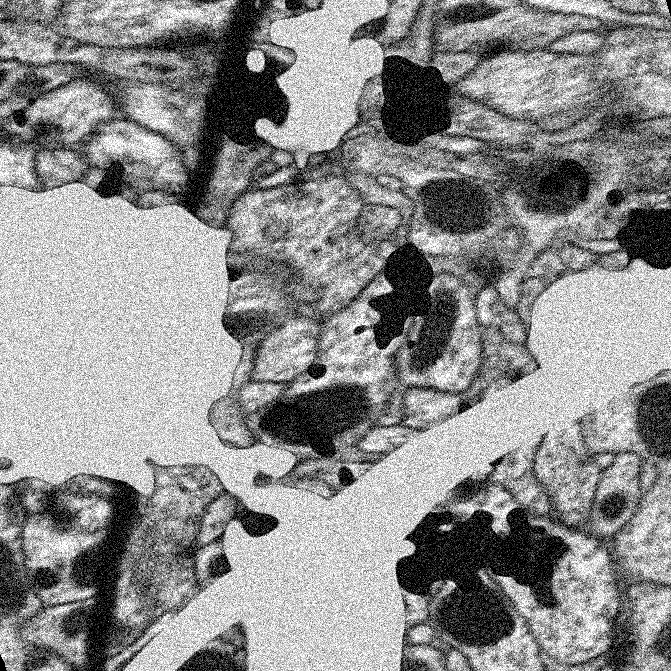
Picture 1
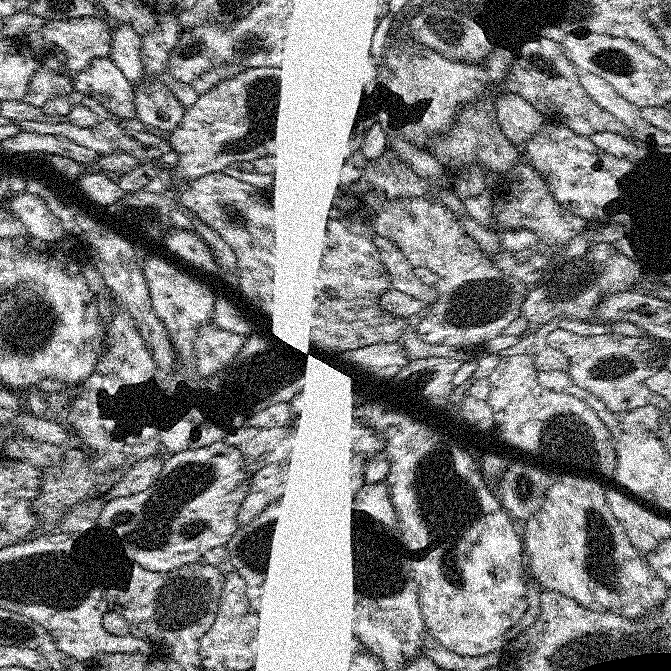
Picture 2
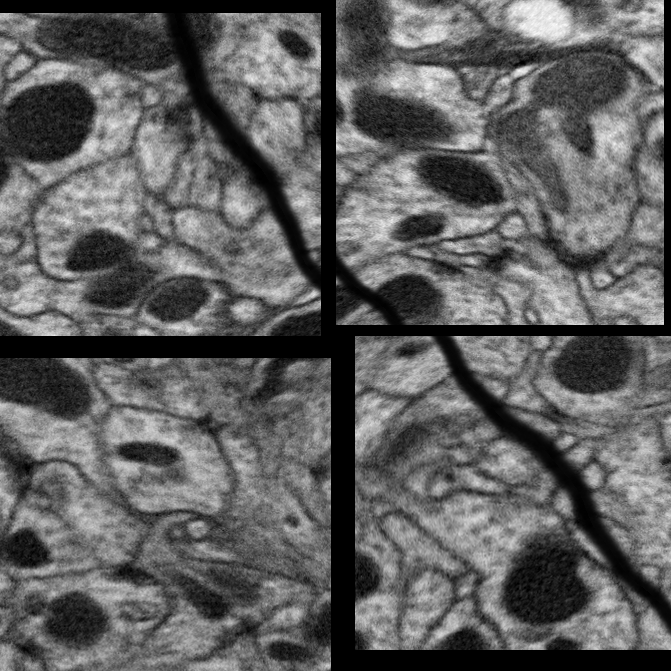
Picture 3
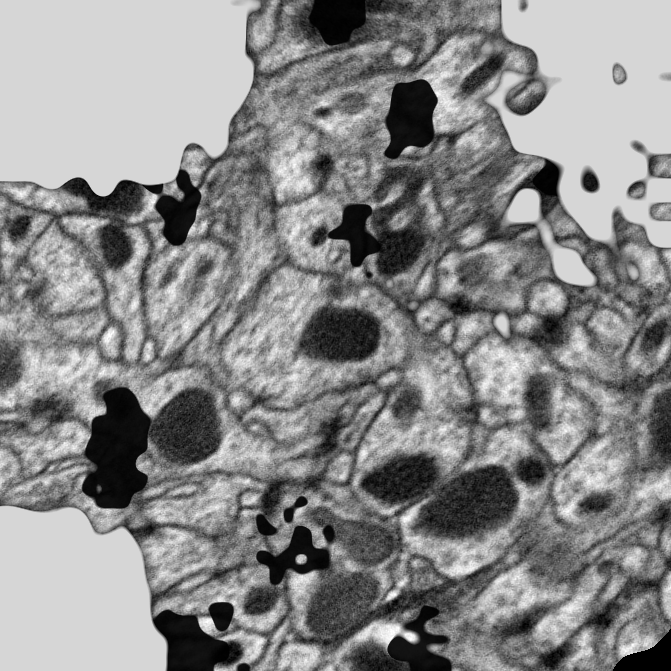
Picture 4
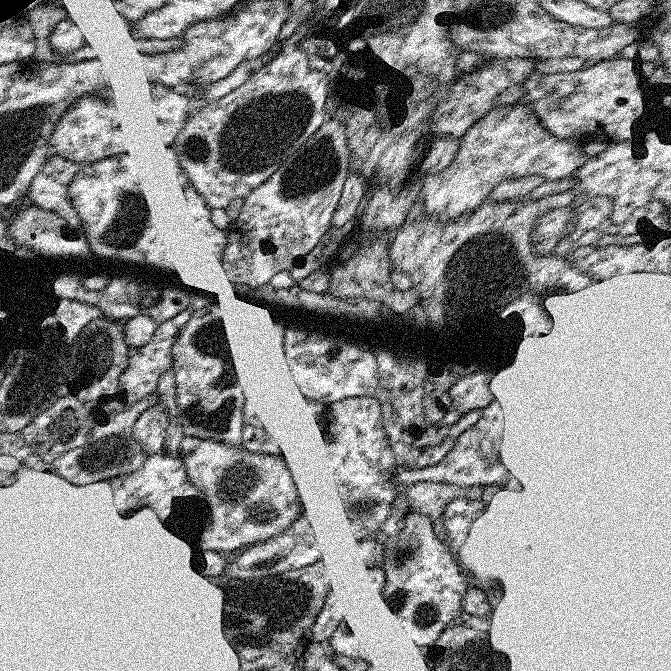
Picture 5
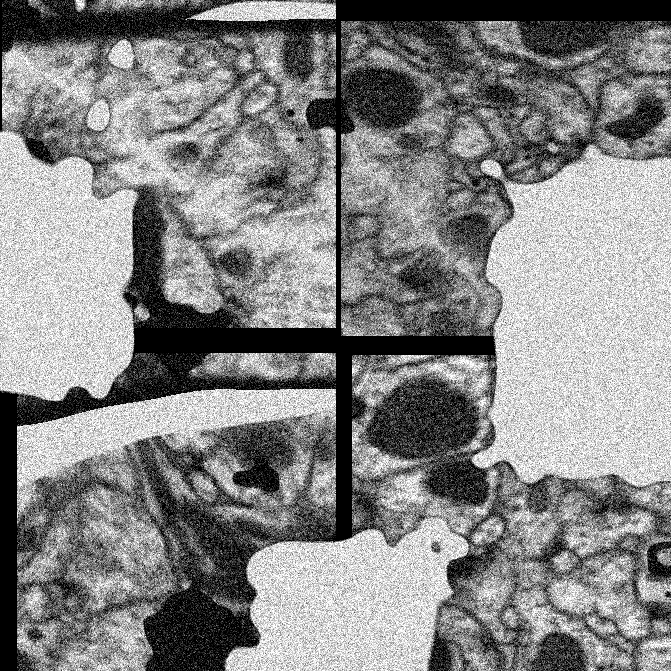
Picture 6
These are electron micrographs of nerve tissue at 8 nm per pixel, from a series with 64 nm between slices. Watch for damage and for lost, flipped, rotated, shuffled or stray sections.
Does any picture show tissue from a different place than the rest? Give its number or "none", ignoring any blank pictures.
none

